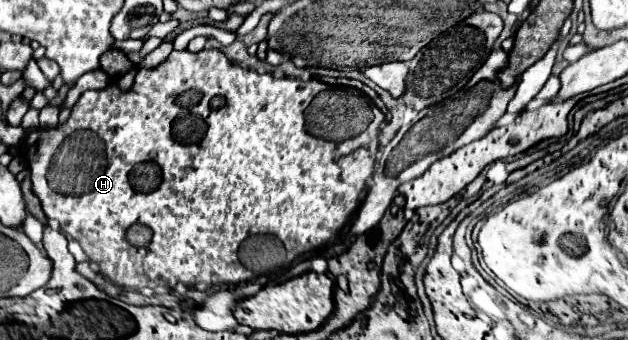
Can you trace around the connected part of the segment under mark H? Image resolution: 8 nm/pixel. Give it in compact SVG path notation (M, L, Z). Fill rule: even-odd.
M202 49L198 53L172 51L170 57L158 67L154 69L140 67L134 77L134 85L128 91L122 91L116 81L110 81L108 87L100 91L84 91L80 99L76 101L76 105L72 107L72 113L66 119L66 123L60 123L58 127L52 127L52 129L36 131L36 151L32 159L28 161L32 193L40 199L40 205L46 217L52 221L58 221L62 233L78 241L84 253L88 255L88 259L98 265L100 273L120 287L153 290L157 285L174 288L176 283L192 285L196 281L202 281L206 285L246 283L250 281L250 271L240 263L238 247L250 233L276 235L284 243L288 261L294 261L298 255L318 251L320 247L324 247L338 235L338 231L356 213L360 205L360 193L364 191L368 179L374 173L374 161L378 151L376 133L378 133L378 123L382 121L384 121L384 115L364 95L356 93L354 89L340 89L340 87L330 89L326 83L318 79L310 79L304 83L300 79L288 79L288 77L276 79L268 73L260 75L252 69L242 69L238 65L232 65L226 59L226 55L218 49ZM154 163L160 167L160 177L154 177ZM132 223L144 223L152 229L154 235L148 247L136 249L134 245L126 241L126 229Z

